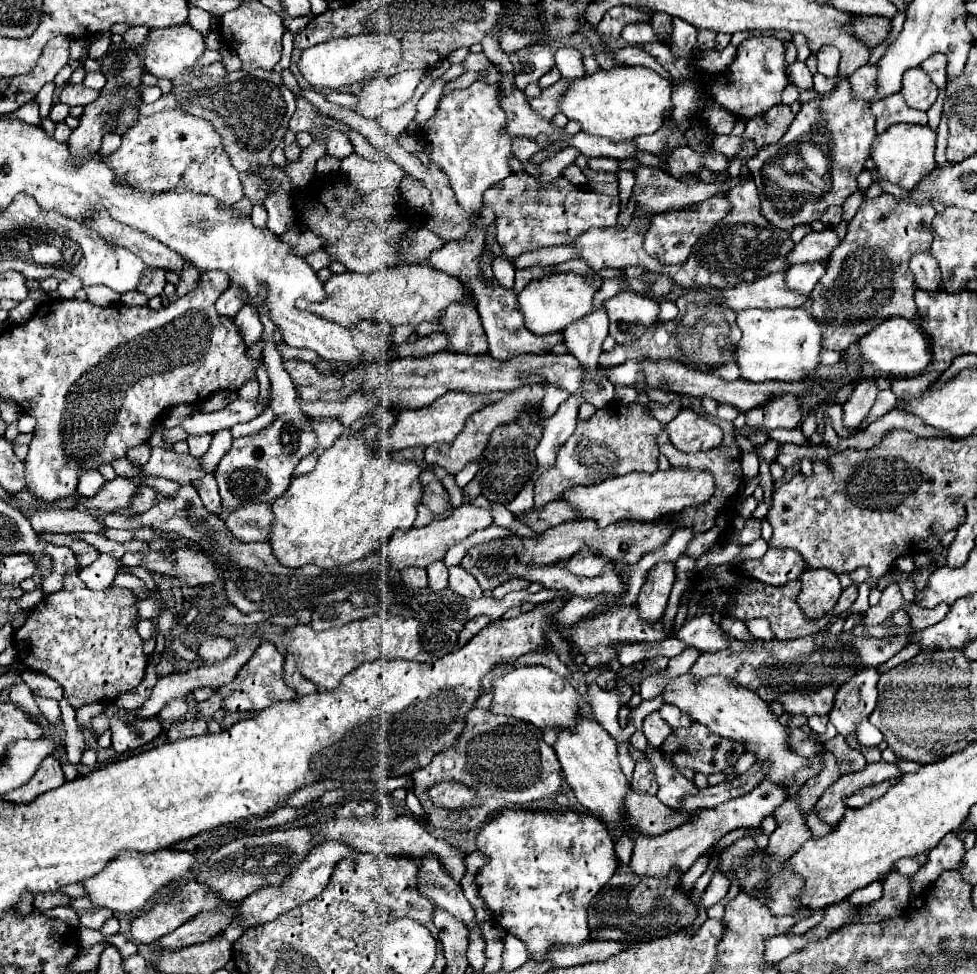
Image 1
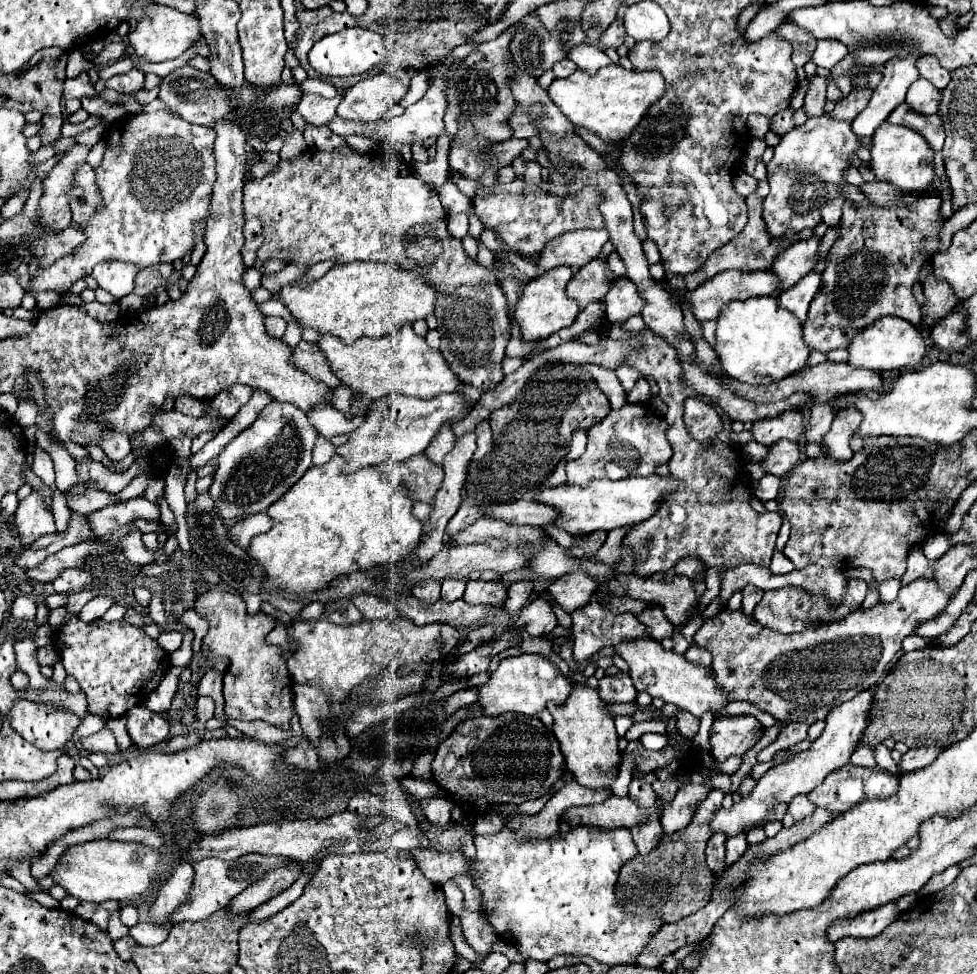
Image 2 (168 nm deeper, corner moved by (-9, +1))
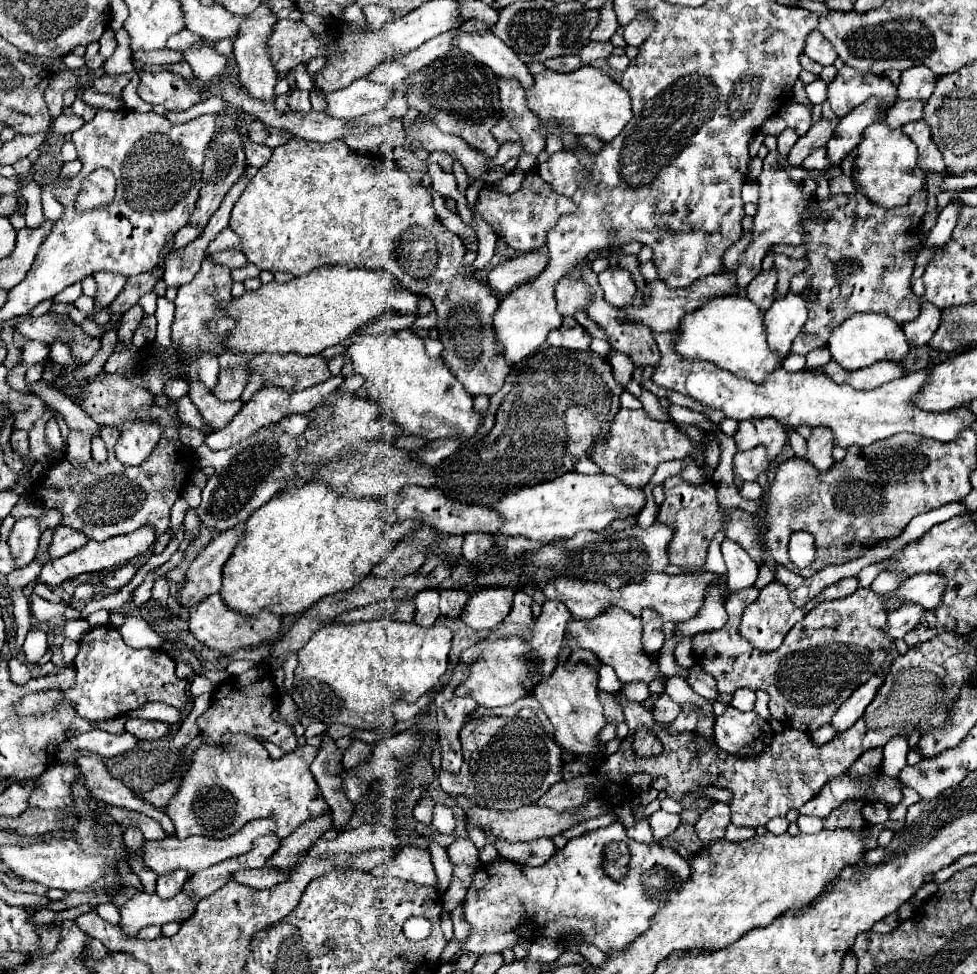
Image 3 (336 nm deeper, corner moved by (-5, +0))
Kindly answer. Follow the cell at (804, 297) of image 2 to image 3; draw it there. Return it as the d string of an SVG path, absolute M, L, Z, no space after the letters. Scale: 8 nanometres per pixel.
M793 293L785 295L783 299L775 299L763 319L765 319L767 343L771 351L779 359L783 359L791 349L791 341L797 337L807 319L805 299Z

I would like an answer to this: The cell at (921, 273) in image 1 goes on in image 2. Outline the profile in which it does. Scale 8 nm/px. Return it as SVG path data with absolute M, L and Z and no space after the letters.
M935 274L927 276L927 280L923 282L923 292L927 298L927 304L923 306L925 326L931 326L935 320L943 318L955 306L955 302L959 302L949 282L941 282L941 278L937 278Z

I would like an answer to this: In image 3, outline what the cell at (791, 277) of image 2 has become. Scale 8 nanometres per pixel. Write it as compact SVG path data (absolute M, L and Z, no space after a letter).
M777 269L771 271L761 271L747 287L745 295L765 313L773 299L775 299L775 283L777 283Z

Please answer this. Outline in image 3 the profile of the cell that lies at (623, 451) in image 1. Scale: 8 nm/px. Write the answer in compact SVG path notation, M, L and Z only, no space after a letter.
M621 409L615 417L607 441L591 449L591 461L595 461L603 473L617 475L625 485L643 489L659 463L685 459L687 455L693 455L697 449L699 445L691 441L691 437L673 421L655 421L643 409Z

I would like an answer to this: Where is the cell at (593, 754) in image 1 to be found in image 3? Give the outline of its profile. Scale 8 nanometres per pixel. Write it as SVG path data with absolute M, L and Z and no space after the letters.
M577 663L573 667L557 665L553 675L539 681L533 687L533 695L543 705L545 715L555 725L555 739L561 747L571 751L573 755L591 755L597 751L599 741L597 733L603 729L603 707L597 699L597 671L585 663Z

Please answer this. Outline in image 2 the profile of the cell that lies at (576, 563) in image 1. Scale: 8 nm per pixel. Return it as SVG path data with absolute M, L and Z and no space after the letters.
M577 570L577 574L557 578L557 582L553 582L547 590L565 612L573 612L591 600L595 588L597 586L593 586L593 578L585 578L585 574Z

